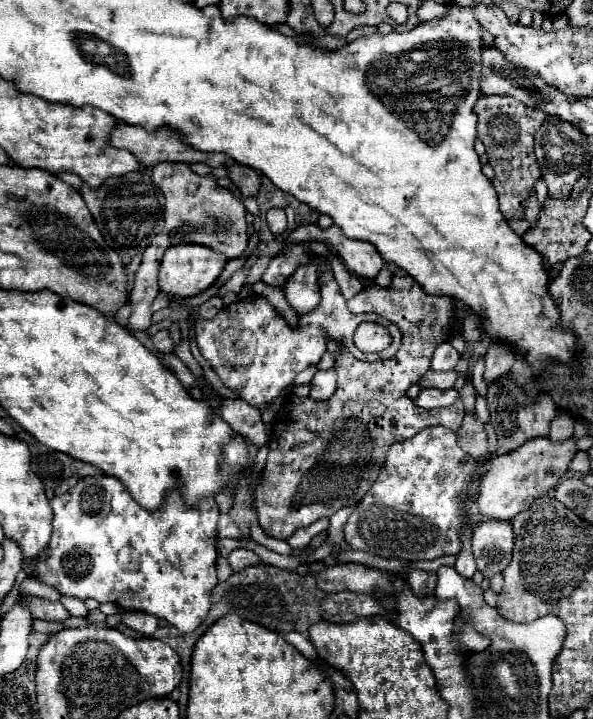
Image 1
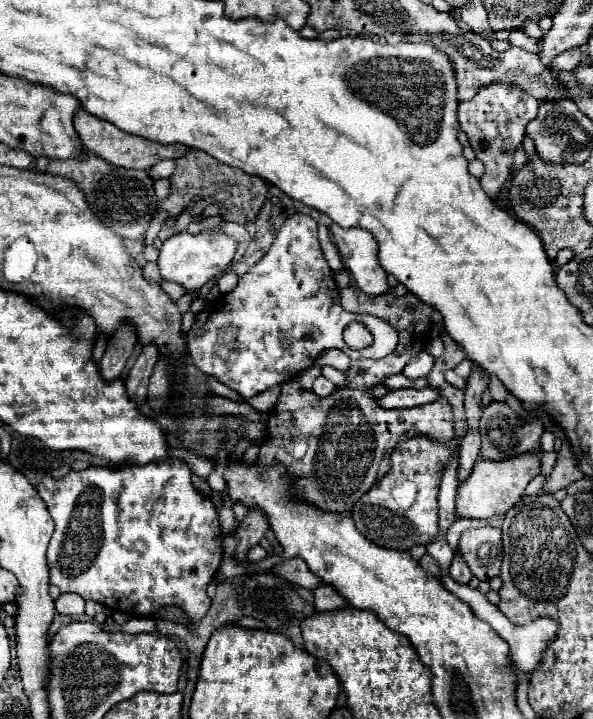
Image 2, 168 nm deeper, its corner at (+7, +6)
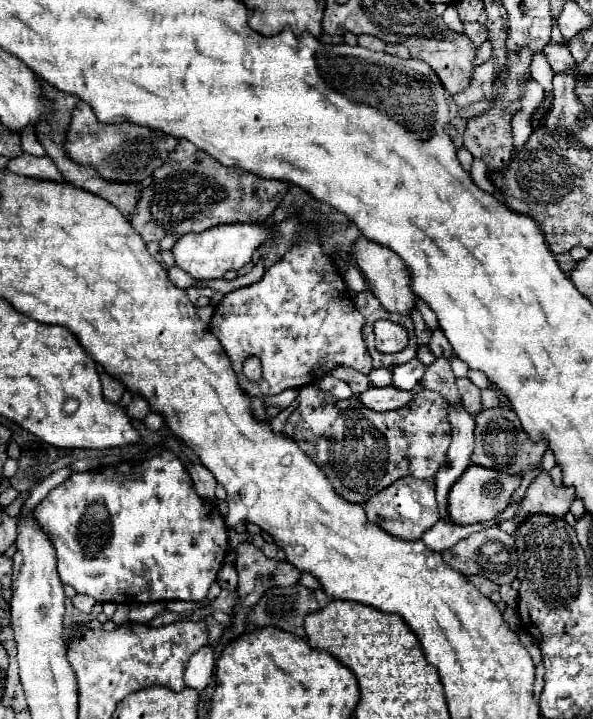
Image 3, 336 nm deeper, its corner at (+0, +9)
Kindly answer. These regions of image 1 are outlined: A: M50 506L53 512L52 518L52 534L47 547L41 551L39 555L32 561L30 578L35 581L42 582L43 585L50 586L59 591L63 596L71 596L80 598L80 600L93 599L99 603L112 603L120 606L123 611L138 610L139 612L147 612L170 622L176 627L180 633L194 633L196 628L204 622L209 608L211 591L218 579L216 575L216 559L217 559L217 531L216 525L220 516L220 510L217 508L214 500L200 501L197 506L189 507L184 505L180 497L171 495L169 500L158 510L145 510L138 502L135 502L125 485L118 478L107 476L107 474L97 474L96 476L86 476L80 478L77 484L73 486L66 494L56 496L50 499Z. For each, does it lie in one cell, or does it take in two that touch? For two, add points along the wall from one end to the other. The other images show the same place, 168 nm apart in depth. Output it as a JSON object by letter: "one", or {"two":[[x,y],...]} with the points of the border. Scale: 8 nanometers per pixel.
{"A":"one"}

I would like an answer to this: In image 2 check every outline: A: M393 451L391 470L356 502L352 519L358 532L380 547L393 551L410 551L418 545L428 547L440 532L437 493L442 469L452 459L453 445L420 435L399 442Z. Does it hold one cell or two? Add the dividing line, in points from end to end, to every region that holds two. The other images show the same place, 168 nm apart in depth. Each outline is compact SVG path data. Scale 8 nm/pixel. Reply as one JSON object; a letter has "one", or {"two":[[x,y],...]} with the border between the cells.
{"A":"one"}

